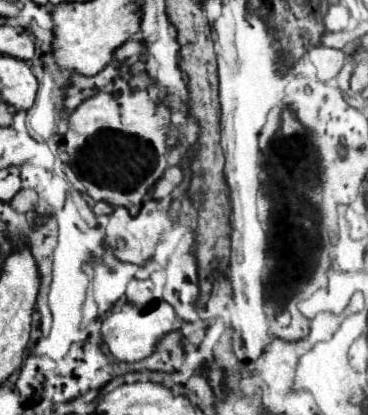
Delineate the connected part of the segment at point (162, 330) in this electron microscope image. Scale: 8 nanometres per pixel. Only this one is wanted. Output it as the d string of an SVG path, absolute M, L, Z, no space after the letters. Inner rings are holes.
M159 301L155 307L127 307L123 311L111 313L101 321L101 339L117 361L133 363L149 357L155 343L173 329L175 321L177 321L177 315L173 307L165 301Z

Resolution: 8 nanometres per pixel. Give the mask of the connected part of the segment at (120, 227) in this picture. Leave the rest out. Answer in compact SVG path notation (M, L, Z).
M147 199L147 203L143 203L143 207L141 207L137 217L131 217L125 207L115 207L113 213L109 215L109 223L107 223L107 231L105 231L105 247L119 261L143 265L153 255L155 245L159 241L159 235L165 229L171 229L171 227L173 227L173 219L167 217L167 211L163 211L159 207L159 203L153 201L153 199Z

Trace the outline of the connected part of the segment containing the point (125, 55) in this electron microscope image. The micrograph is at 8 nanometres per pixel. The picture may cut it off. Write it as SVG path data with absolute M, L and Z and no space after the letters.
M129 39L129 41L125 41L125 43L115 51L115 59L121 61L121 63L133 63L135 59L141 57L143 51L145 51L145 47L141 45L141 41Z

